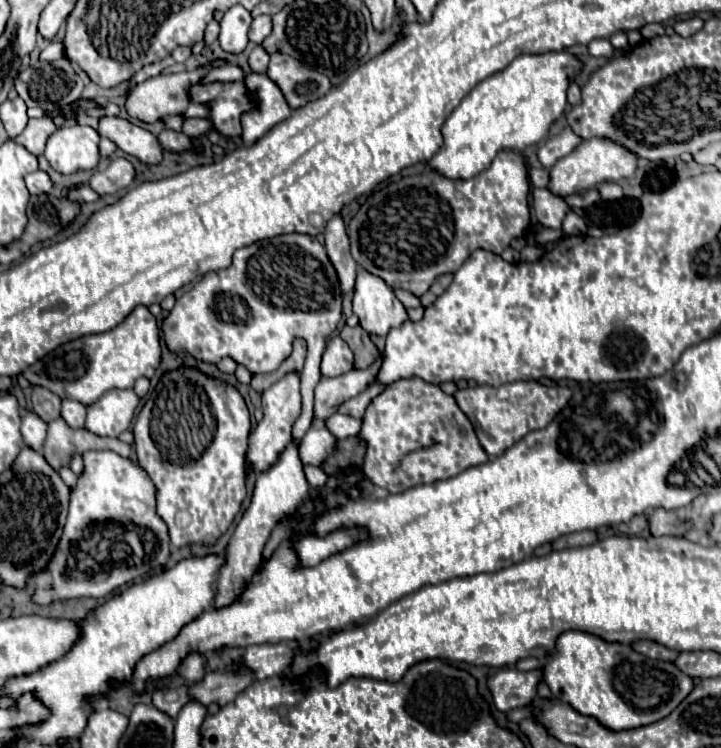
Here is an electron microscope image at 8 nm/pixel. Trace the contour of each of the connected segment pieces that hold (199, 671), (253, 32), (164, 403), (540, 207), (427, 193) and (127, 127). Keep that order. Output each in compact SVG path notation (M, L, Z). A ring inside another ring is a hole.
M197 653L189 655L183 661L183 665L179 669L179 675L185 679L185 683L193 685L193 681L201 681L201 677L205 673L205 663L207 663L207 659L203 655L197 655Z
M259 15L253 19L251 29L249 29L249 41L253 43L263 43L263 39L271 33L271 17L269 15Z
M191 367L165 373L159 385L153 389L149 401L143 405L133 427L137 461L149 473L151 481L157 487L157 513L167 523L171 543L177 549L195 541L201 545L211 545L221 535L225 535L225 531L233 523L247 495L245 453L249 429L251 429L249 411L239 391Z
M533 187L531 195L533 195L533 207L535 207L537 221L549 229L561 229L563 217L569 211L567 203L555 193L551 193L549 189Z
M515 151L497 153L485 171L465 181L453 181L443 177L439 171L403 177L369 195L357 215L351 219L347 225L351 255L363 269L381 277L389 287L399 287L413 293L415 297L421 297L439 275L455 273L473 251L485 249L501 255L511 245L515 235L523 235L531 223L527 199L529 191L531 185L527 157Z
M103 117L99 123L99 135L111 139L119 149L139 159L143 165L159 165L163 159L157 137L127 119Z

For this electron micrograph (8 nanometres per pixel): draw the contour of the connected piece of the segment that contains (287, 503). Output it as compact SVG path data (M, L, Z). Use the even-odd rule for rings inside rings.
M291 441L283 449L279 459L267 471L261 471L257 475L251 505L245 511L239 525L235 527L235 533L225 549L225 563L223 563L219 577L217 577L217 595L215 595L215 603L213 603L215 607L229 605L229 601L233 601L233 597L237 597L237 593L241 593L241 589L251 579L255 567L261 561L263 547L265 547L273 527L283 517L287 517L289 513L299 509L307 497L309 497L309 483L307 483L305 473L303 473L303 461L299 457L299 443Z

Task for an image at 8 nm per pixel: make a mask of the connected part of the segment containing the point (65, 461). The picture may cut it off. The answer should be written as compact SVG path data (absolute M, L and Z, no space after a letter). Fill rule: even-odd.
M57 417L55 421L49 423L43 455L53 469L69 465L73 453L85 453L89 449L111 449L123 457L129 457L131 453L131 447L127 443L115 437L97 437L85 427L73 429L63 421L63 417Z

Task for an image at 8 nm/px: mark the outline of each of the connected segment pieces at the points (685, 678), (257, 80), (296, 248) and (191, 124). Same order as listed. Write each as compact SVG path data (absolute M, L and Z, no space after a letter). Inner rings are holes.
M567 631L559 637L557 651L543 665L543 679L549 685L555 699L561 699L563 703L571 705L581 715L595 717L603 727L611 731L637 729L665 719L695 687L695 681L689 675L685 675L675 663L649 659L637 653L631 645L607 643L595 635L581 631Z
M249 73L245 77L247 89L261 101L259 109L245 113L241 117L243 123L243 143L251 145L257 137L263 137L273 125L285 121L291 115L291 107L285 101L279 85L267 77L267 73Z
M289 233L237 249L233 255L233 263L227 269L217 271L217 279L215 271L211 271L197 285L193 285L191 291L183 293L177 299L175 307L163 319L161 331L169 351L183 351L197 361L213 365L217 365L223 357L231 357L239 365L245 365L253 375L273 373L281 365L281 361L291 353L291 343L295 337L303 337L305 341L309 341L309 357L305 363L305 375L301 377L303 411L297 423L293 425L293 439L299 441L307 433L313 419L313 389L323 377L319 371L321 355L325 349L325 341L333 333L339 317L341 289L337 285L335 269L327 259L325 247L311 235Z
M187 119L183 123L183 131L189 137L198 137L212 129L213 125L209 119Z

